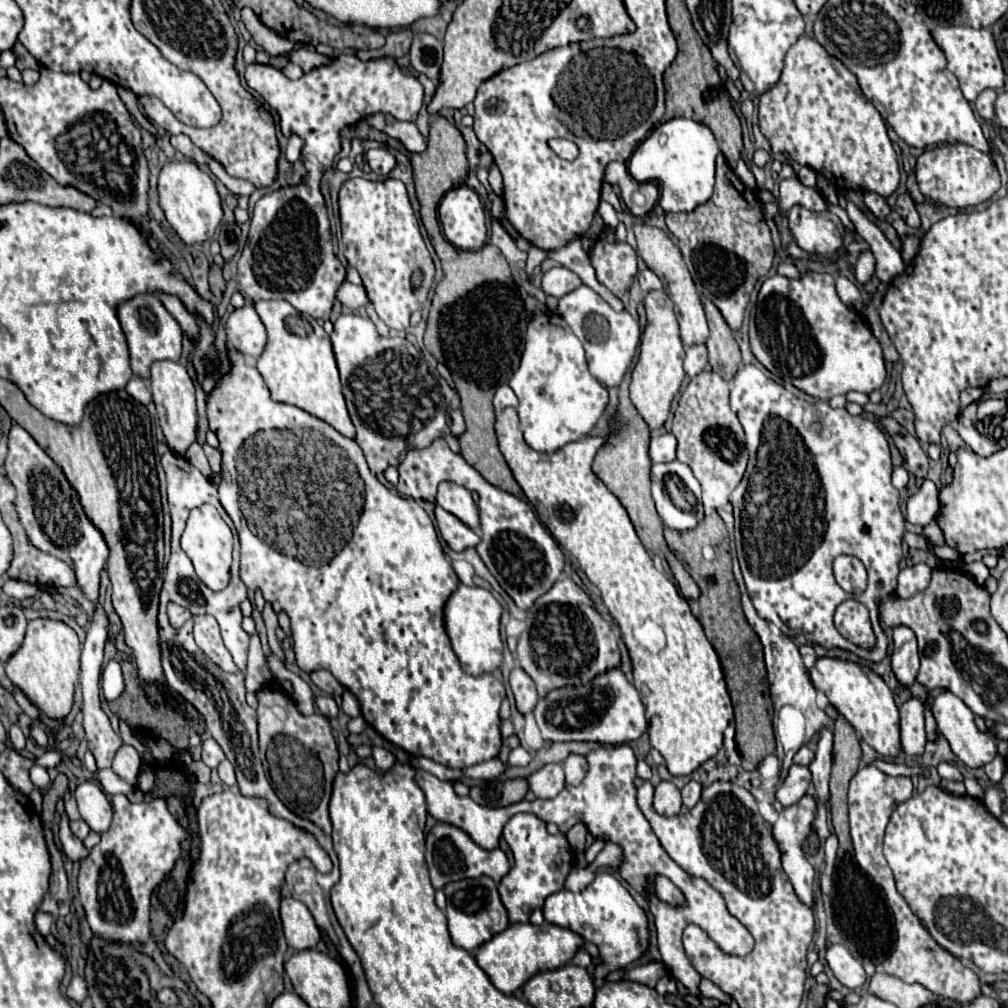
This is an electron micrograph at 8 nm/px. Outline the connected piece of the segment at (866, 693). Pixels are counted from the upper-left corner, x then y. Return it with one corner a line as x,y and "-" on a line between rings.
817,658
813,668
809,670
809,678
815,686
815,690
825,692
829,702
837,708
841,716
847,718
847,722
859,732
859,736
881,756
899,756
901,744
899,744
899,710
895,706
893,694
889,686
883,682
881,676
877,676
871,668
841,660
841,658

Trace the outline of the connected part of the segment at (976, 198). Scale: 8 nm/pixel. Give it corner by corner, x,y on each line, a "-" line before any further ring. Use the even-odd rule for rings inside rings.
943,144
925,150
917,158
915,174
923,196
953,208
967,208
981,204
999,190
999,172
991,156
967,144

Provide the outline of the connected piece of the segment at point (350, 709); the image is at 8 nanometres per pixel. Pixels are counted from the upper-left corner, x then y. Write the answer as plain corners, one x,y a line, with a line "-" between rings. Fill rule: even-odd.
345,690
345,692
343,692
343,704
341,704
341,708
343,708
343,712
345,712
345,714
349,714
351,718
355,718
355,716
359,716
359,714
361,714
359,700
357,700
349,690

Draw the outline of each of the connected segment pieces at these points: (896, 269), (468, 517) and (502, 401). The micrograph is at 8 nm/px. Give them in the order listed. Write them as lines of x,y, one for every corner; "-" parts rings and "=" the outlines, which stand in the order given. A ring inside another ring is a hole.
847,200
845,210
847,210
849,218
853,220
857,234
869,244
871,252
875,254
875,260
877,260
875,276
879,280
893,280
895,276
899,276
905,270
901,254
891,246
891,242
883,236
883,232
871,220
867,220
867,216
853,202
=
441,482
437,490
435,502
445,508
447,512
455,514
459,520
463,520
471,528
479,528
479,514
477,506
473,502
473,496
467,488
453,484
453,482
=
501,384
495,392
495,398
493,398
493,406
495,406
495,412
501,412
505,410
507,406
517,406
517,396
515,392
507,386
507,384

